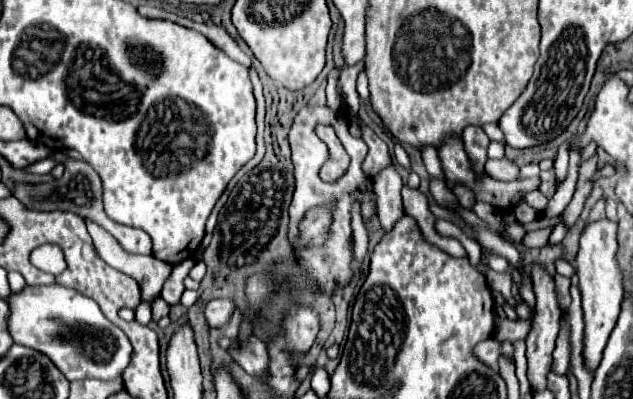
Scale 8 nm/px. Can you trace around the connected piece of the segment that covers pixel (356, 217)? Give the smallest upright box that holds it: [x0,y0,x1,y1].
[351,201,368,261]

